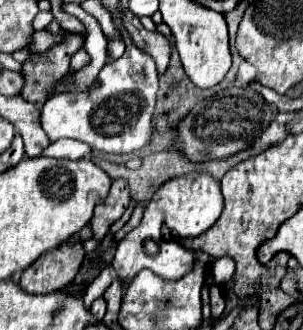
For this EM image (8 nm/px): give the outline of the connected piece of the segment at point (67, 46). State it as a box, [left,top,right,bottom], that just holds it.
[23,33,85,105]

